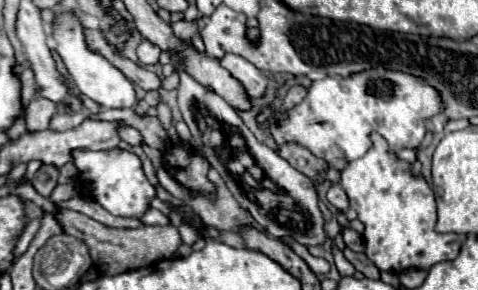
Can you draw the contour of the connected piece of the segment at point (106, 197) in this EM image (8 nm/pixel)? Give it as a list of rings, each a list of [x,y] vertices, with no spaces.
[[[72,150],[72,164],[78,170],[82,196],[92,198],[114,216],[142,218],[150,208],[150,200],[156,196],[156,188],[148,182],[142,170],[140,158],[132,150]]]

